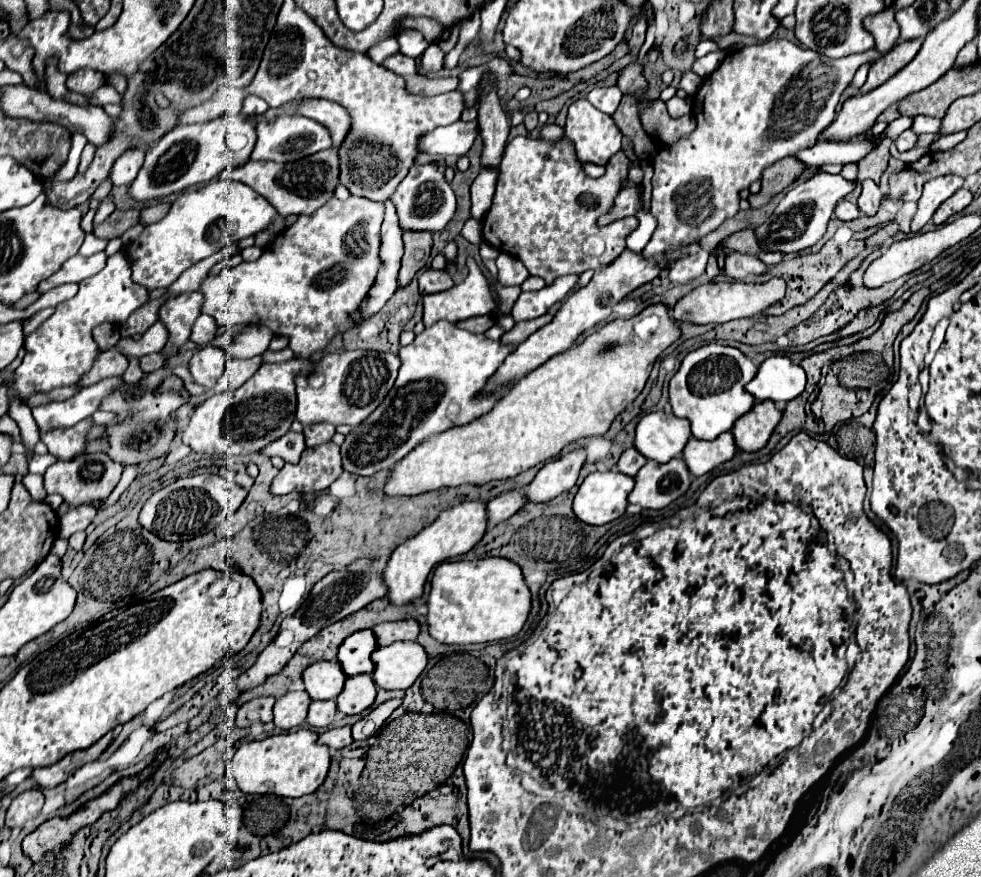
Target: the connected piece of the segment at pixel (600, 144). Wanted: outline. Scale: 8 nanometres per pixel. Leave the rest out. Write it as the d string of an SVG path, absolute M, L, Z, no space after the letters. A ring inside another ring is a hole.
M575 100L567 112L565 136L575 146L579 162L605 166L621 150L623 134L611 116L593 108L587 100Z

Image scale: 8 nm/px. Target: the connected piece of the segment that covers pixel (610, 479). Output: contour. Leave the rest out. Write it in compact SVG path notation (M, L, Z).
M617 470L593 472L579 486L573 500L573 512L579 520L593 526L617 520L627 510L627 498L633 490L633 484L635 480L631 476L625 476Z

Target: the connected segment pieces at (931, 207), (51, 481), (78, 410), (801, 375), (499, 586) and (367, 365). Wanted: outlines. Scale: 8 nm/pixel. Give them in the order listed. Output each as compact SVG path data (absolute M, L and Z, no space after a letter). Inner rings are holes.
M947 174L947 176L939 176L939 178L929 180L923 188L923 196L919 198L919 208L917 208L917 214L911 222L911 232L919 232L933 218L935 210L949 196L953 196L961 186L963 186L963 178L955 176L955 174Z
M105 452L81 454L69 462L55 462L53 466L49 466L45 472L45 490L47 494L61 494L65 502L75 504L75 506L87 504L91 500L103 500L117 486L123 474L123 468L125 468L123 464L117 464Z
M113 376L107 380L99 380L87 388L81 388L73 398L65 402L51 402L47 406L33 408L33 418L39 426L39 432L51 432L57 428L69 428L91 416L99 410L105 396L109 396L115 388L123 384L121 376Z
M771 356L761 366L757 376L745 386L757 402L773 400L785 404L805 390L805 370L793 364L787 356Z
M505 558L441 562L427 600L429 634L443 644L483 644L515 636L529 618L531 592L519 564Z
M347 350L341 354L327 354L319 364L319 374L325 376L325 384L313 390L307 378L297 378L297 420L307 428L309 424L329 422L333 426L351 424L357 426L365 420L391 390L401 362L395 354L381 354L369 350Z

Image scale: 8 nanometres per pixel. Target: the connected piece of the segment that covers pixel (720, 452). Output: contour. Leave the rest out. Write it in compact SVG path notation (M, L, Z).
M725 432L711 442L689 438L687 446L683 448L683 460L687 462L689 472L693 476L711 472L719 464L731 460L735 454L737 454L737 446L735 446L731 432Z

